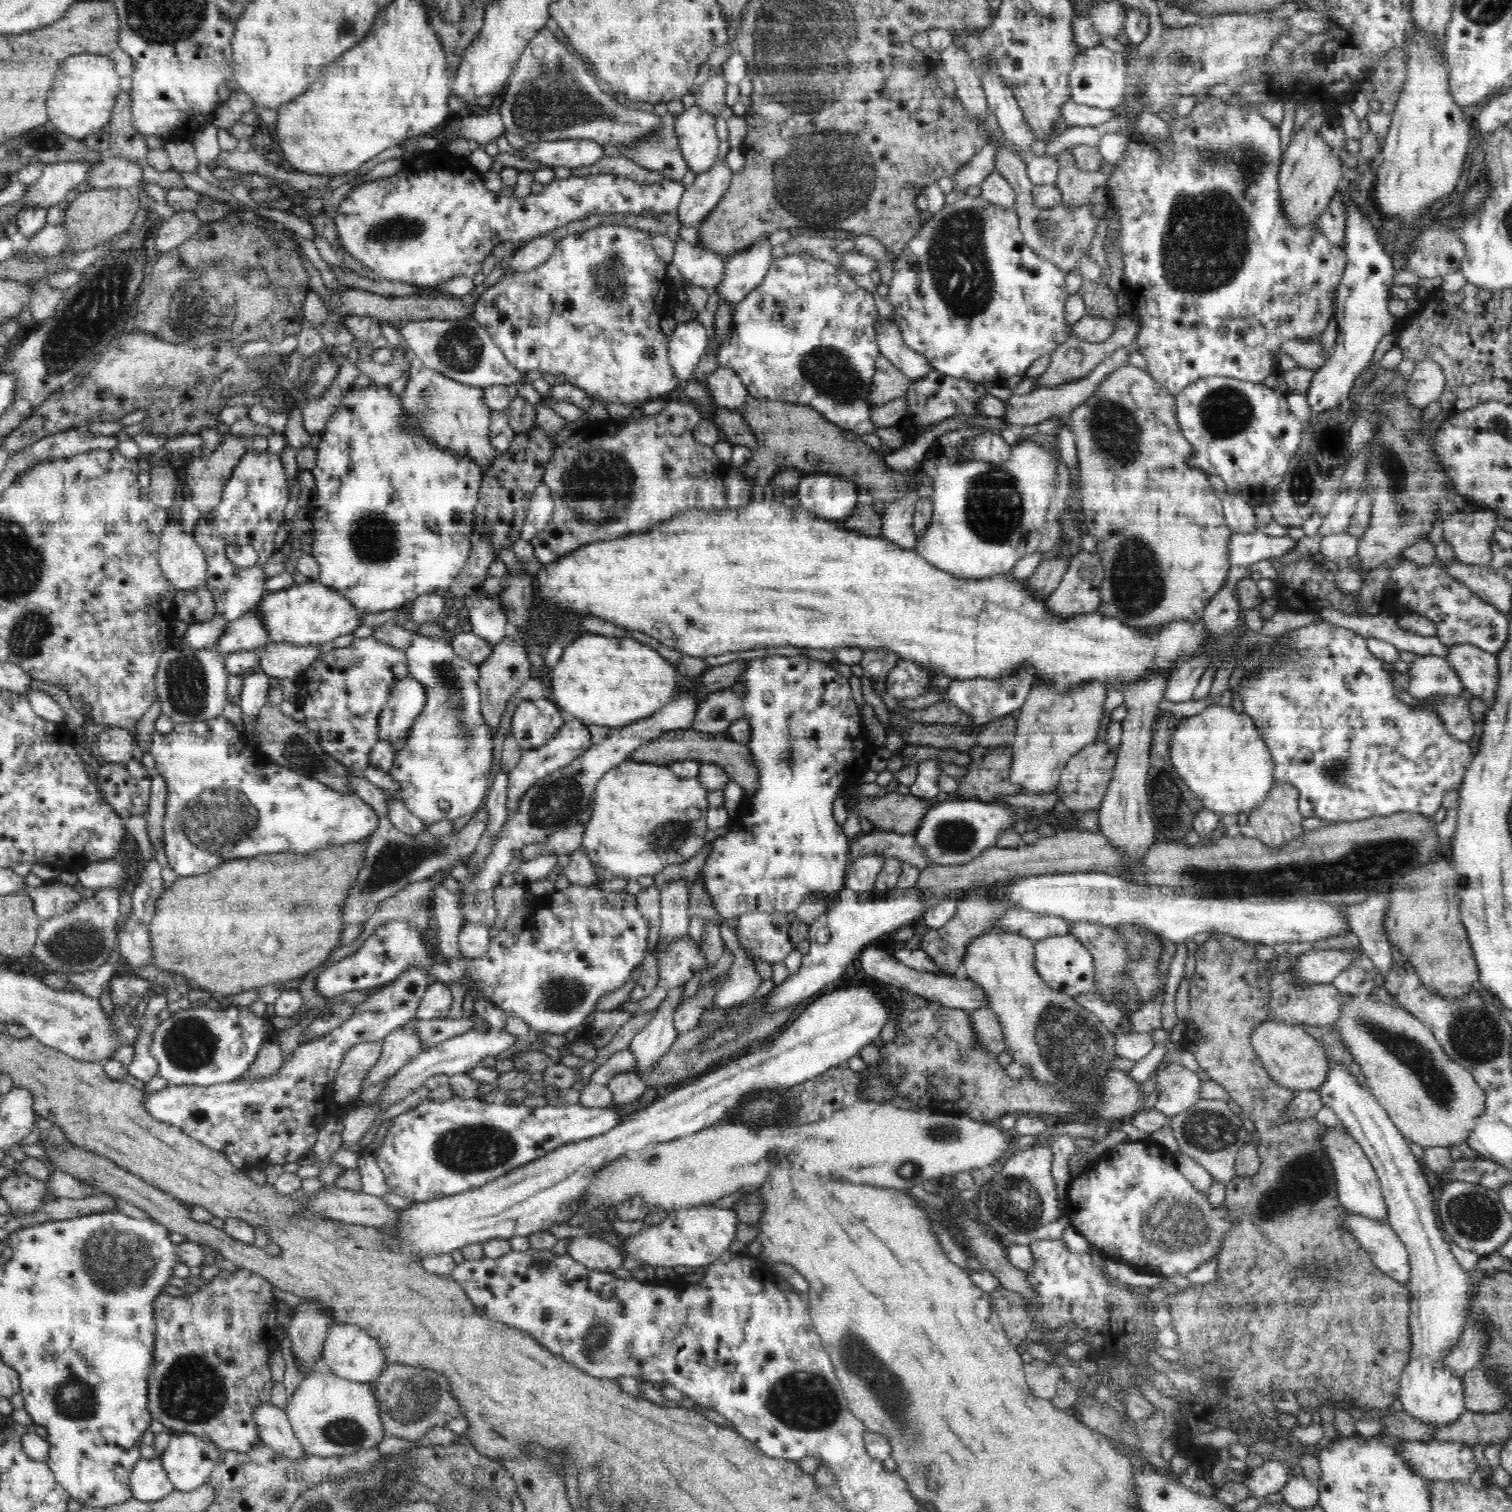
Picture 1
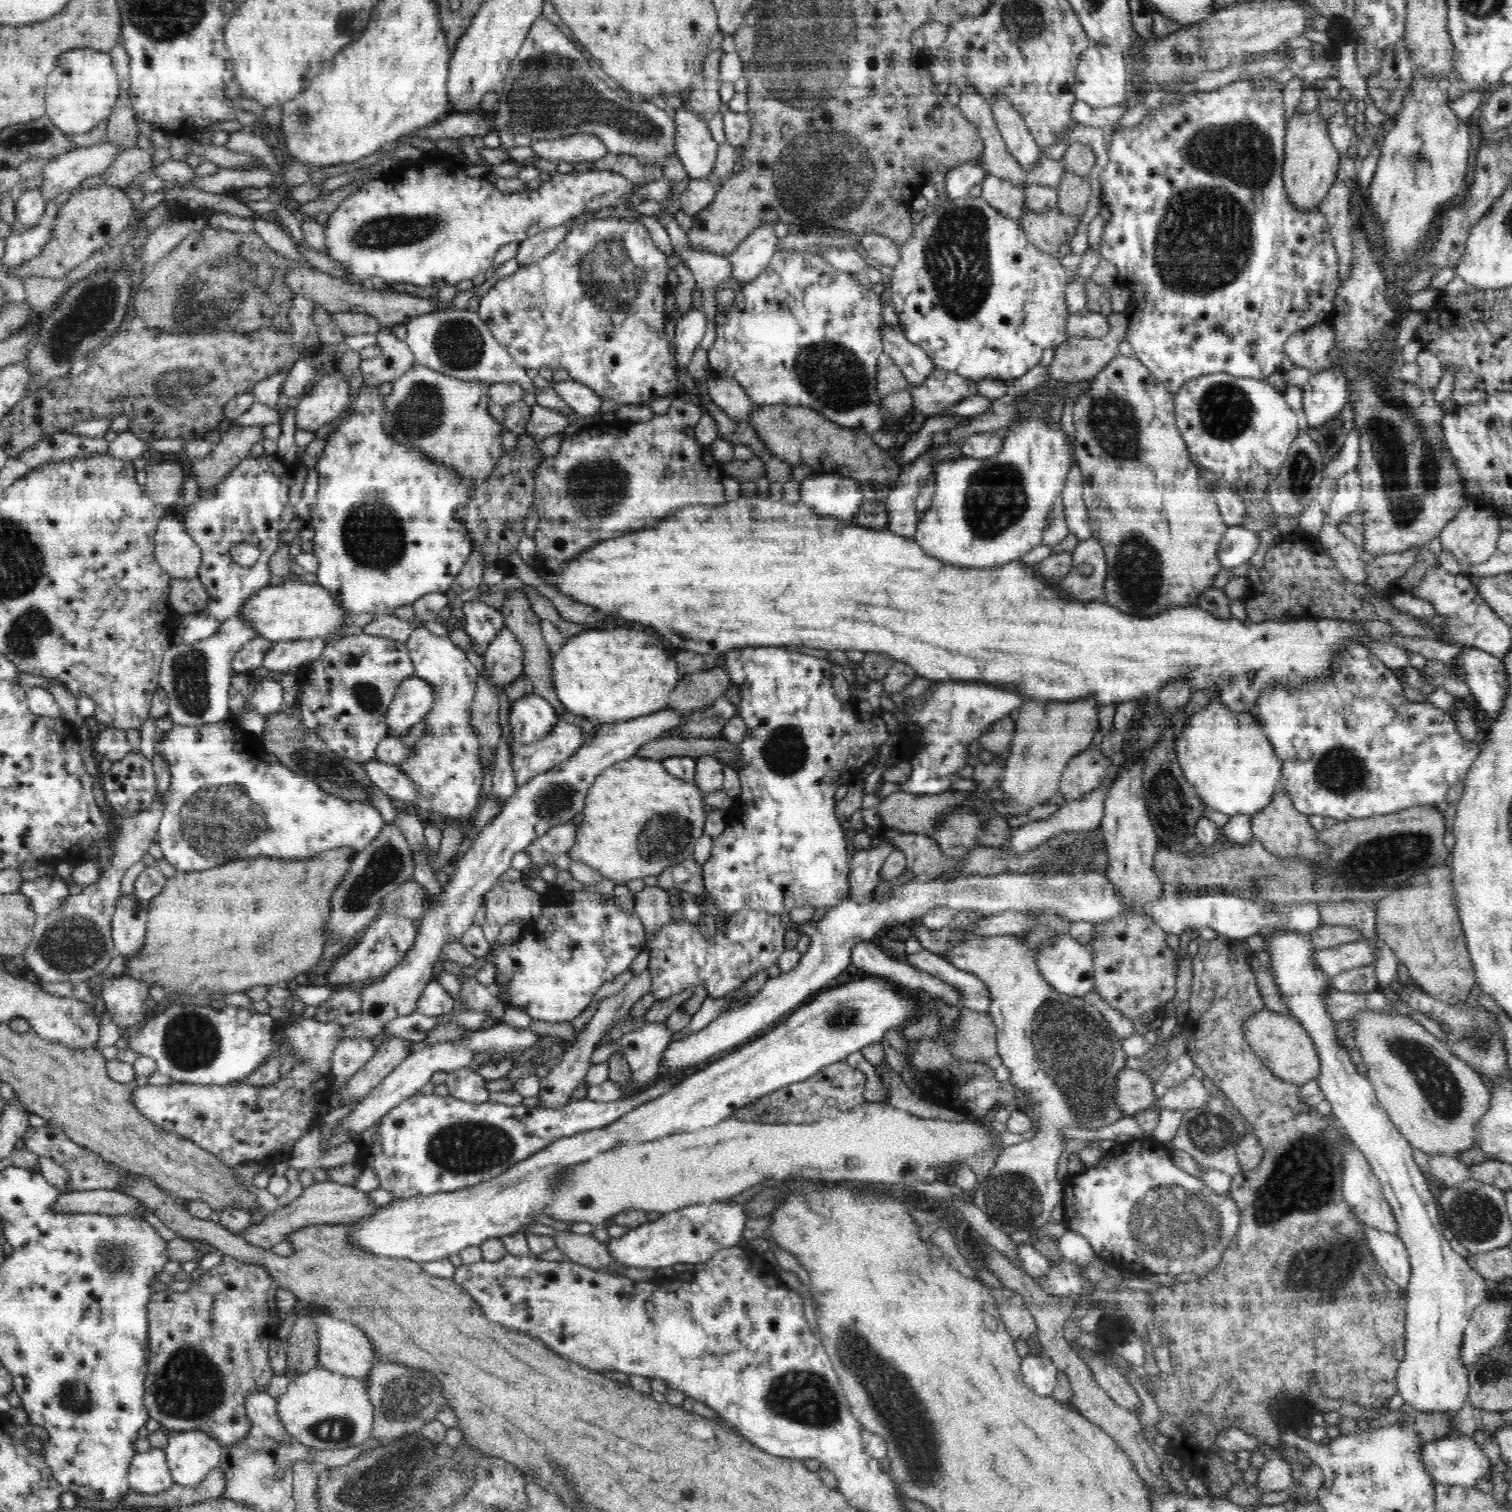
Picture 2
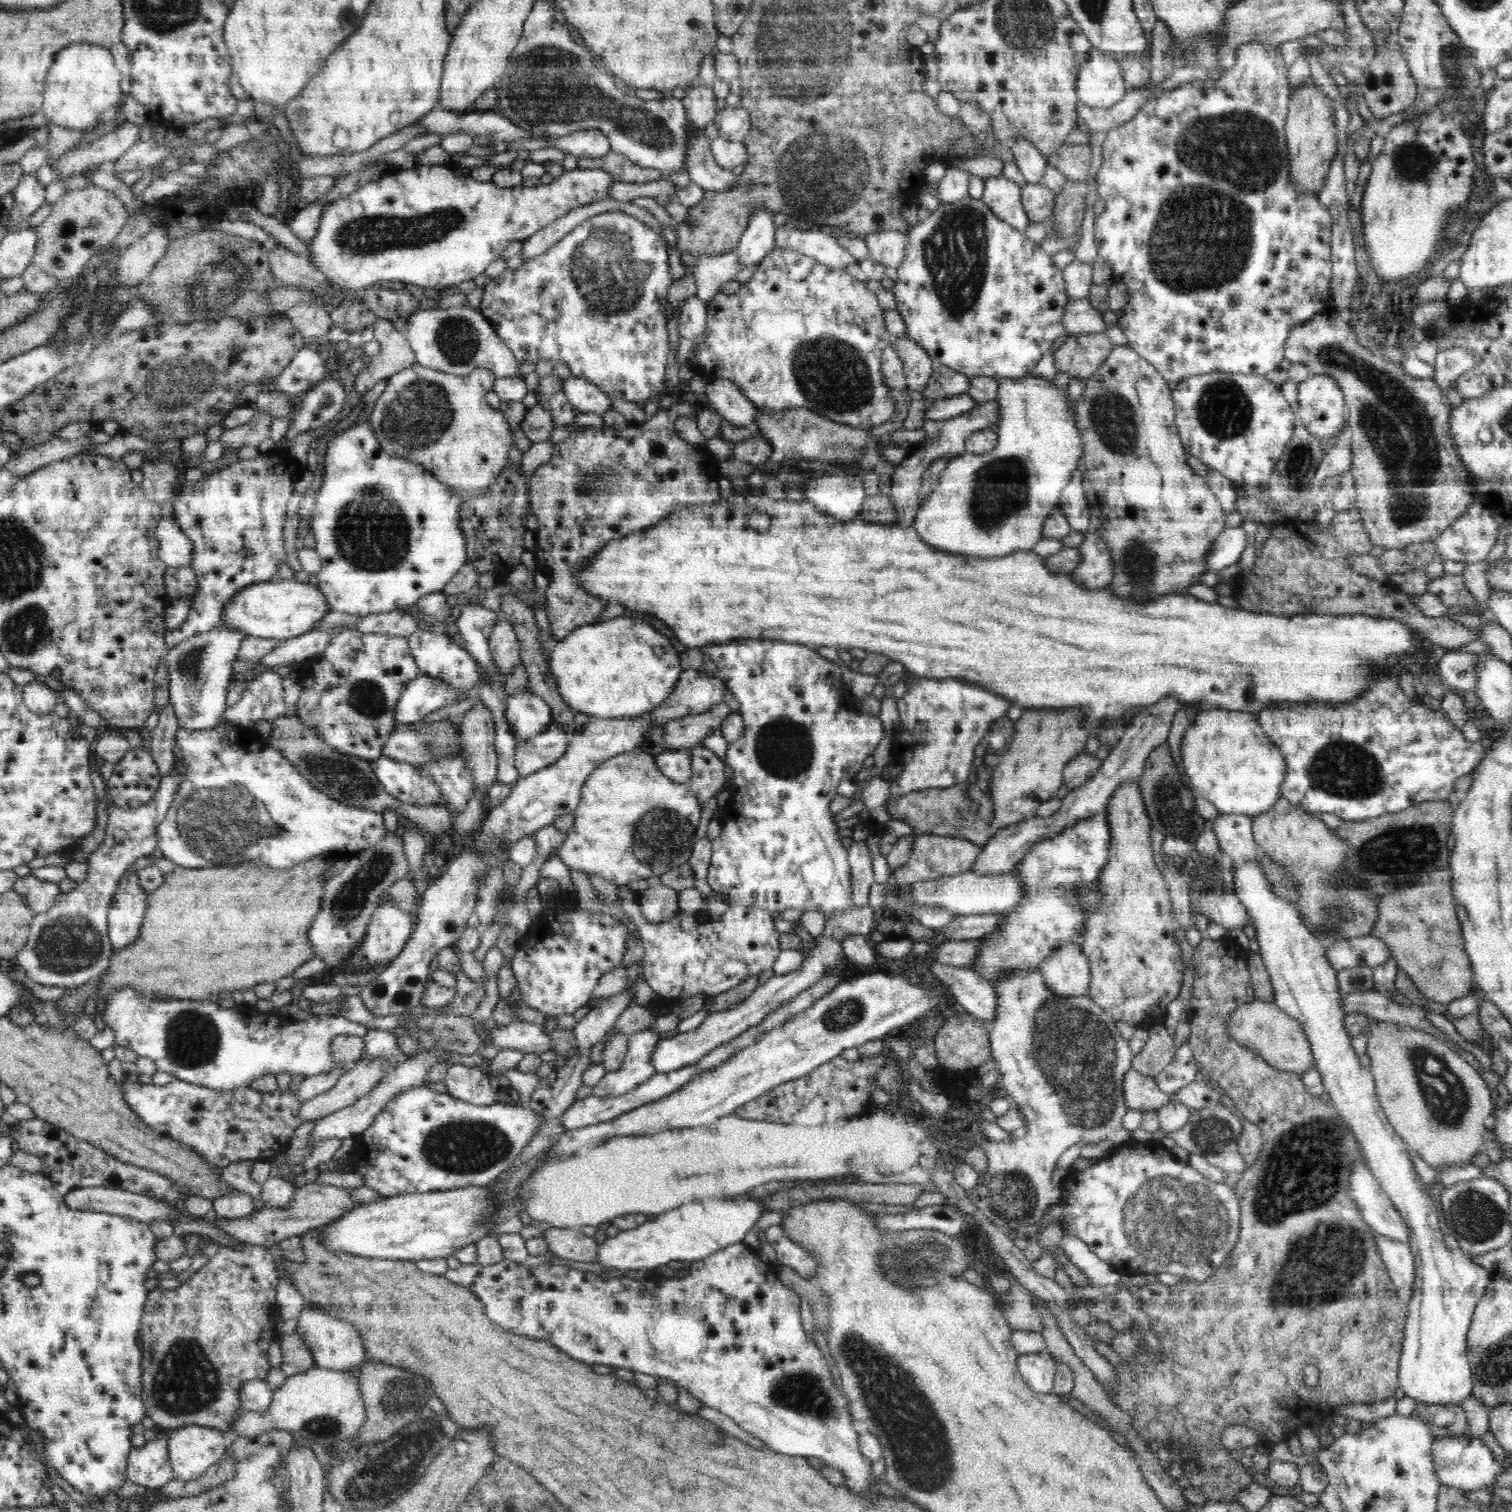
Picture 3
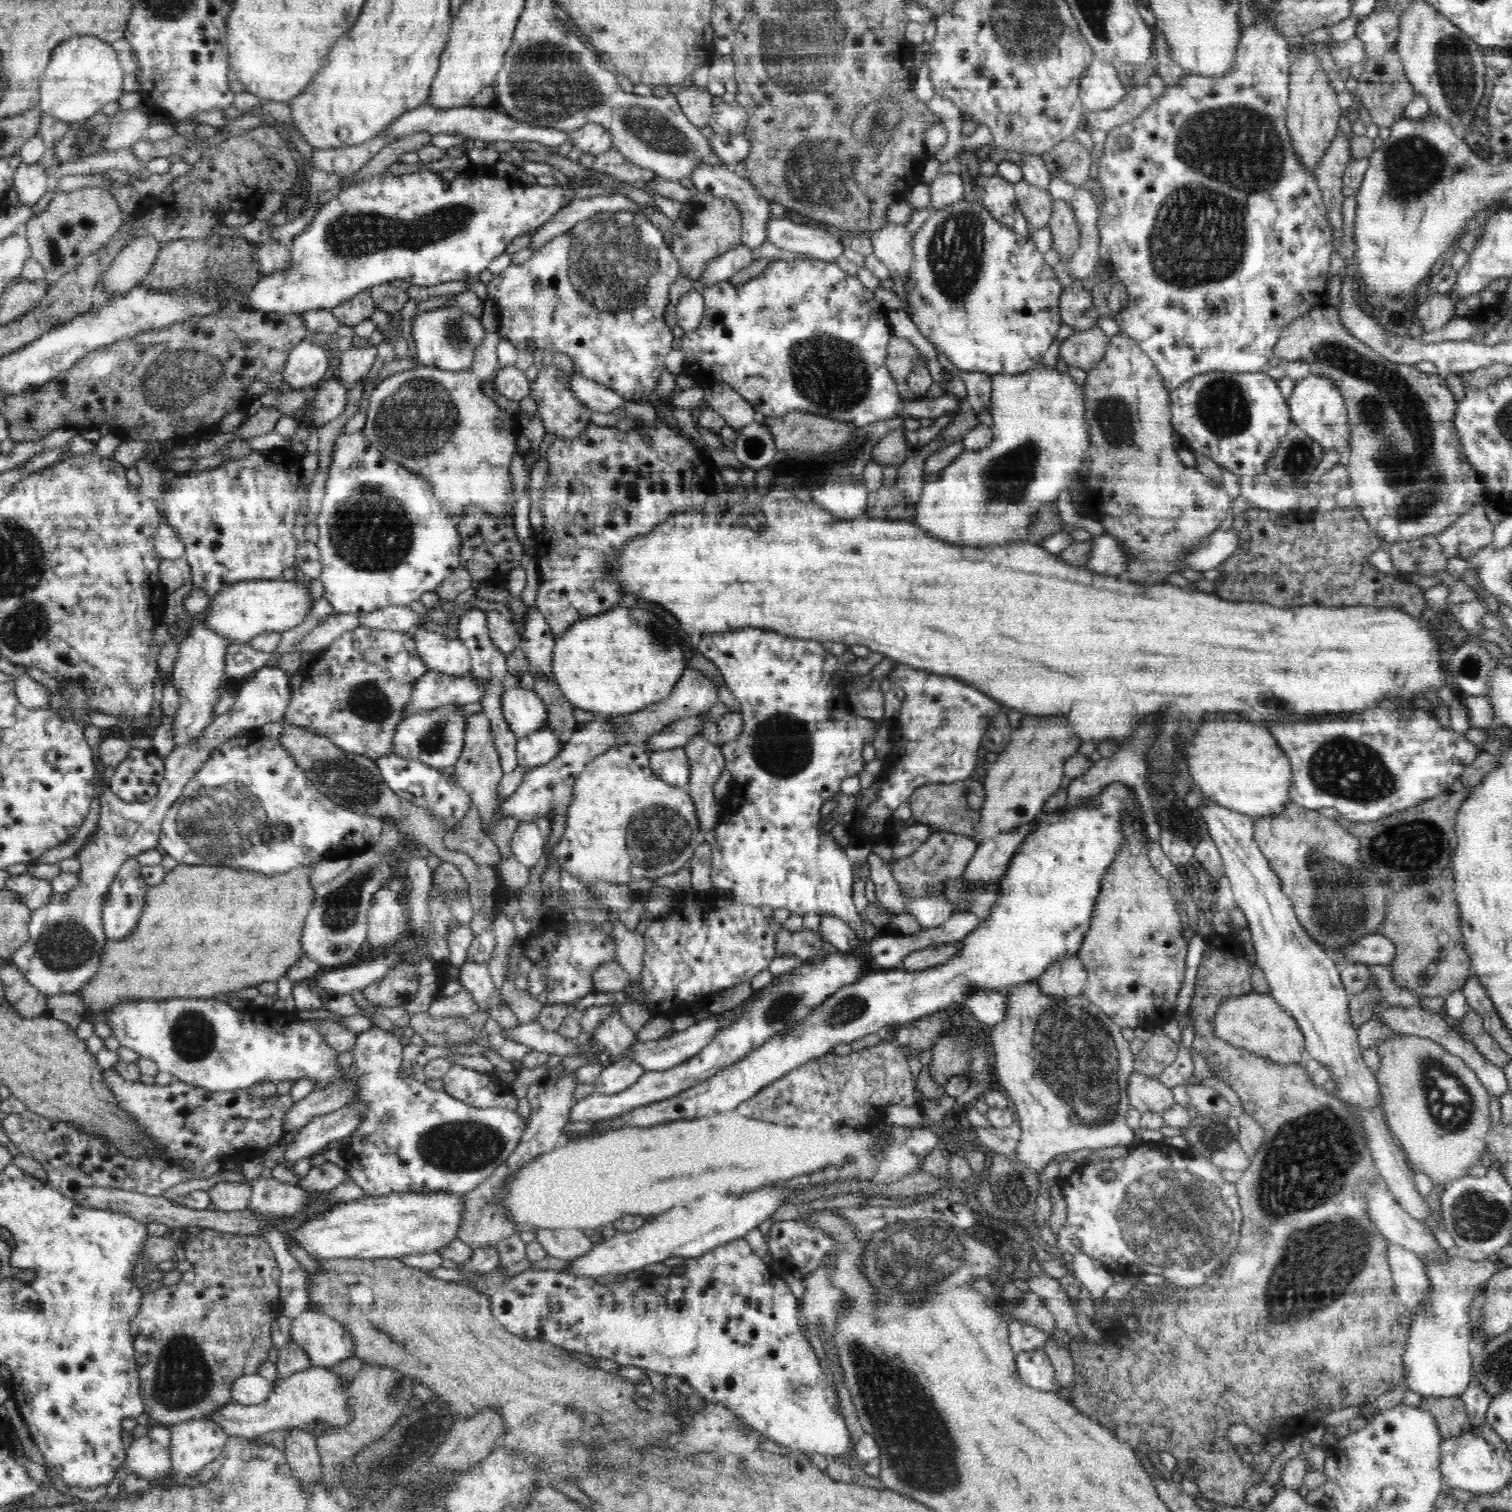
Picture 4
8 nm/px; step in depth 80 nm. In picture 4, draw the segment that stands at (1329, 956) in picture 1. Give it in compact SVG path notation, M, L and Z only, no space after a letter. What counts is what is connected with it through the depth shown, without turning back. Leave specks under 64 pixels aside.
M1373 933L1362 938L1343 954L1343 960L1350 965L1362 964L1374 966L1390 966L1397 954L1396 946L1380 933Z

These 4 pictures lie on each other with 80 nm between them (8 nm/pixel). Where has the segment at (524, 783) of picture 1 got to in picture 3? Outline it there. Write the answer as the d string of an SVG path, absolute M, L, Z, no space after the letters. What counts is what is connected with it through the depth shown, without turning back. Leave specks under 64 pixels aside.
M552 723L543 733L517 743L515 765L520 777L556 762L567 751L571 734L562 725Z

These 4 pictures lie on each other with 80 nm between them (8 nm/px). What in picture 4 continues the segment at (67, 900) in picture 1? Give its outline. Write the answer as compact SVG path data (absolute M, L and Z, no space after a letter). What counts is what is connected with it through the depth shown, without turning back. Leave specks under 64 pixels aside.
M27 872L12 875L5 888L17 892L31 910L40 910L46 904L53 902L52 885L49 880L36 878Z

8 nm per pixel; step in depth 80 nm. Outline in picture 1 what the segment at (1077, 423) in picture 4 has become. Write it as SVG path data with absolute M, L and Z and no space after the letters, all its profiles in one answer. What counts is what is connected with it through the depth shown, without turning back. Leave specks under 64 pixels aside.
M1034 436L1030 440L1019 439L1006 462L1000 464L983 463L976 460L964 464L951 463L942 454L932 451L921 463L923 473L932 478L933 500L924 498L915 505L913 517L914 533L918 555L938 570L948 570L950 574L965 580L994 578L998 574L1012 572L1014 564L1025 554L1038 551L1040 541L1045 537L1046 516L1050 503L1056 494L1058 482L1058 460L1053 452L1037 443Z

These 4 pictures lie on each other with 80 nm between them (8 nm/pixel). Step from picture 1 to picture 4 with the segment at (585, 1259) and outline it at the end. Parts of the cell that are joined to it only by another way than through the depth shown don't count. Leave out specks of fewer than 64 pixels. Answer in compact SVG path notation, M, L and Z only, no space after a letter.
M572 1227L539 1229L535 1240L546 1249L550 1256L568 1261L586 1254L594 1246L583 1231Z

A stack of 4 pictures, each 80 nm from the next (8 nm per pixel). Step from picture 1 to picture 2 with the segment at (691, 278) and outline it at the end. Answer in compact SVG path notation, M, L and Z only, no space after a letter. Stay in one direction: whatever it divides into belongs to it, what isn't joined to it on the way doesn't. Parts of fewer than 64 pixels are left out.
M659 212L659 221L665 226L667 234L670 236L674 253L683 260L687 268L689 268L695 279L695 288L701 292L701 301L703 311L708 318L714 316L714 312L717 311L716 298L720 288L729 286L735 291L739 291L740 283L736 279L732 279L732 265L730 265L729 255L717 255L712 252L692 250L688 246L688 238L685 236L684 228L680 227L675 217L672 217L670 213Z

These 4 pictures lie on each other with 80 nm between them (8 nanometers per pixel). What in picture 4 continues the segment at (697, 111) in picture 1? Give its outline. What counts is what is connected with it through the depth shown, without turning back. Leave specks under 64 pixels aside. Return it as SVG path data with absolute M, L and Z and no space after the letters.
M698 164L692 172L693 186L696 191L710 193L712 196L729 198L736 205L741 214L741 243L750 247L752 251L768 241L767 224L769 221L769 202L758 193L758 189L748 181L738 177L732 172L731 167L709 166L709 164Z

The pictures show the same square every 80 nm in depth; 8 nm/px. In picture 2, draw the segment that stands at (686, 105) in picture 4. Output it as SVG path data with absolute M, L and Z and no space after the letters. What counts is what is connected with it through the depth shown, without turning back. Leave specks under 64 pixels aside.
M700 79L693 92L689 94L687 108L699 114L699 117L706 122L714 118L714 115L719 112L719 107L722 103L719 96L720 86L718 81L720 80Z

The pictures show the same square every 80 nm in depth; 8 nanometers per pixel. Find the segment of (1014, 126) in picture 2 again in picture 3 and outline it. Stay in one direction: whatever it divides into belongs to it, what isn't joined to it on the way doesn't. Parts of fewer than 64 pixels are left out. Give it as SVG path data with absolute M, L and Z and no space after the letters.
M1014 138L1010 144L1015 161L1019 170L1023 174L1027 183L1041 183L1044 174L1046 174L1047 157L1036 147L1023 138Z

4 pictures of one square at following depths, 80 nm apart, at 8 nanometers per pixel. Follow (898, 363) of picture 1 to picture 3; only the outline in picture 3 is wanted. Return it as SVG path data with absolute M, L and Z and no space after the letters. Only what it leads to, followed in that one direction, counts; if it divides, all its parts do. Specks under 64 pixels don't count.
M894 338L890 344L898 349L900 359L904 361L904 372L907 378L907 389L922 390L928 386L935 364L929 354L912 338Z

